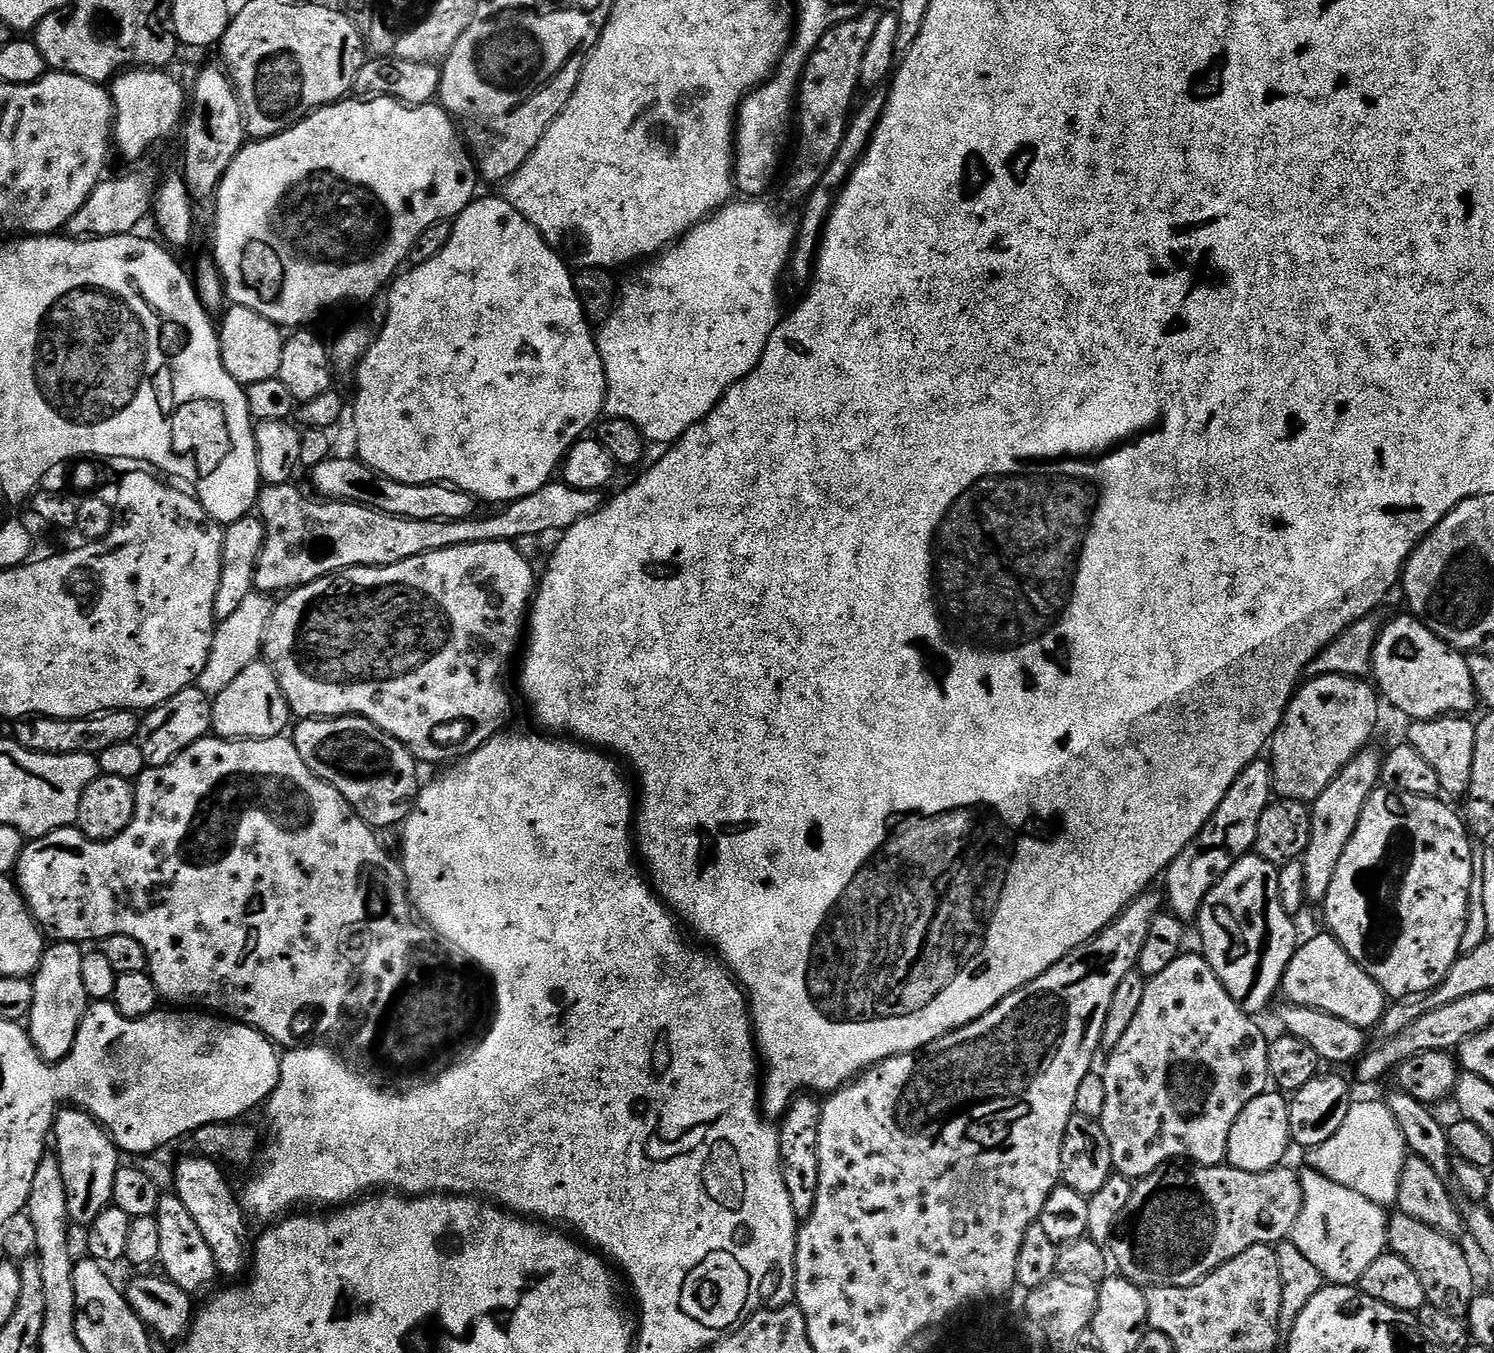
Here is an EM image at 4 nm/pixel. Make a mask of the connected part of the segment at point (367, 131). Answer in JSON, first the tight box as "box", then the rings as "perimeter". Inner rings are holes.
{"box":[210,96,478,330],"perimeter":[[[381,96],[345,98],[311,112],[293,128],[287,128],[277,136],[245,143],[234,162],[230,162],[230,170],[226,170],[214,193],[216,217],[212,220],[210,256],[216,261],[216,269],[224,279],[224,295],[229,301],[232,300],[233,305],[246,306],[246,310],[258,310],[262,318],[270,318],[270,322],[280,325],[281,329],[296,330],[311,325],[308,323],[318,319],[320,312],[335,304],[344,304],[347,300],[372,300],[380,291],[381,295],[389,281],[405,267],[414,242],[418,242],[418,234],[440,220],[451,221],[459,216],[465,206],[477,199],[476,184],[478,173],[473,157],[452,117],[439,103],[409,106]]]}

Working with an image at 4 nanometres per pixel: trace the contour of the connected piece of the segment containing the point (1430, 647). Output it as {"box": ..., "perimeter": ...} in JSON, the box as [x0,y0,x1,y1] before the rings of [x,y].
{"box":[1371,615,1478,722],"perimeter":[[[1403,615],[1389,624],[1387,621],[1376,640],[1371,675],[1376,676],[1374,684],[1379,695],[1412,722],[1468,714],[1478,701],[1465,653],[1438,638],[1415,616]]]}

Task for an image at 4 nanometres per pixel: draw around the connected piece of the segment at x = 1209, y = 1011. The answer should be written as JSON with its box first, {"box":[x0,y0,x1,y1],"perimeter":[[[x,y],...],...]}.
{"box":[1100,954,1270,1182],"perimeter":[[[1181,954],[1177,960],[1170,962],[1170,966],[1166,966],[1166,970],[1162,970],[1162,974],[1148,980],[1146,995],[1142,997],[1133,1024],[1126,1029],[1126,1035],[1119,1040],[1118,1046],[1114,1046],[1107,1053],[1108,1061],[1105,1062],[1104,1068],[1102,1067],[1102,1075],[1106,1082],[1106,1107],[1100,1115],[1100,1125],[1106,1134],[1106,1139],[1110,1141],[1110,1158],[1113,1169],[1133,1182],[1141,1180],[1143,1176],[1148,1176],[1169,1162],[1191,1162],[1193,1165],[1206,1168],[1223,1165],[1228,1154],[1226,1142],[1230,1138],[1230,1129],[1238,1119],[1238,1114],[1242,1114],[1242,1110],[1246,1110],[1246,1102],[1254,1102],[1254,1098],[1258,1098],[1270,1088],[1268,1078],[1269,1037],[1264,1037],[1263,1030],[1256,1025],[1257,1021],[1247,1012],[1243,1012],[1238,1006],[1238,1002],[1234,1002],[1234,998],[1230,998],[1226,986],[1222,986],[1218,974],[1214,974],[1214,970],[1203,955],[1188,955]]]}

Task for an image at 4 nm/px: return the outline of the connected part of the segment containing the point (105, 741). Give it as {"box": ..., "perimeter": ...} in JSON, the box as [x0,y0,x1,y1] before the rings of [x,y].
{"box":[14,708,141,756],"perimeter":[[[116,708],[113,712],[99,712],[97,716],[79,716],[73,720],[59,720],[53,716],[22,716],[15,721],[14,738],[22,746],[42,754],[65,756],[66,754],[99,754],[102,750],[110,750],[110,746],[122,746],[122,742],[133,742],[140,729],[141,717],[127,708]]]}

